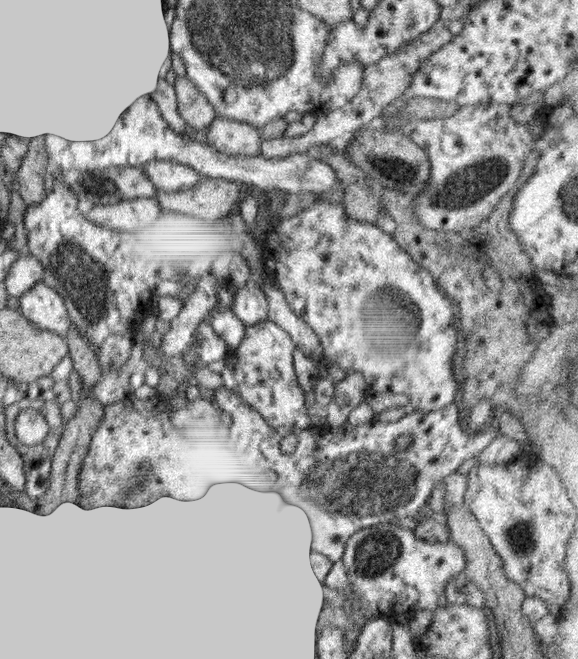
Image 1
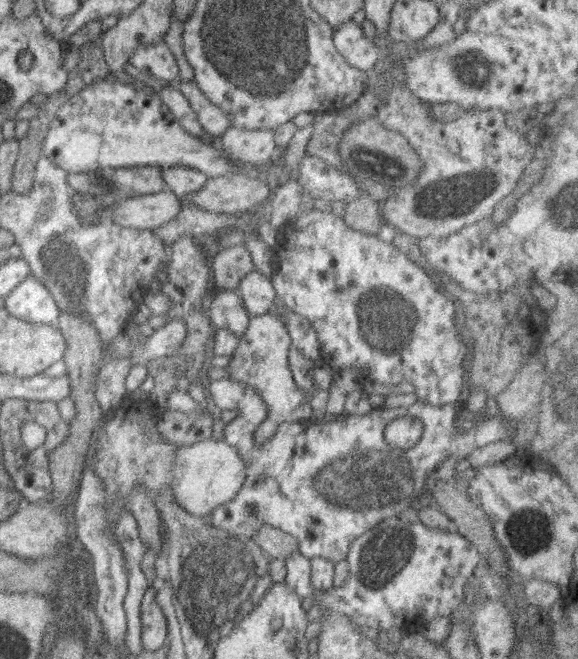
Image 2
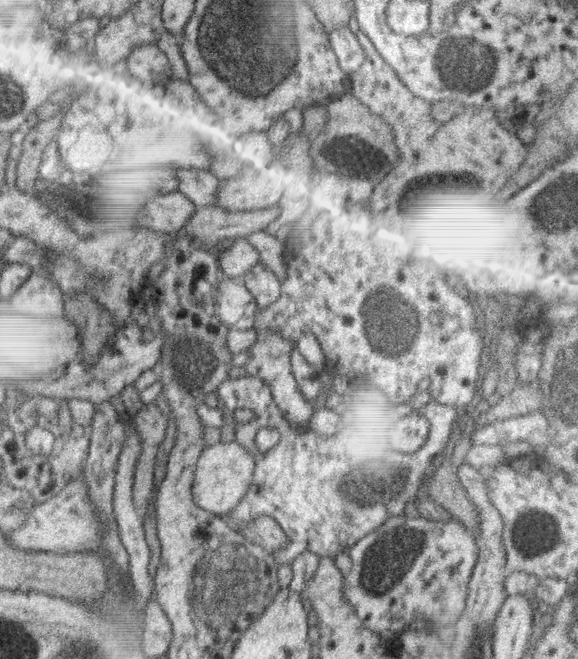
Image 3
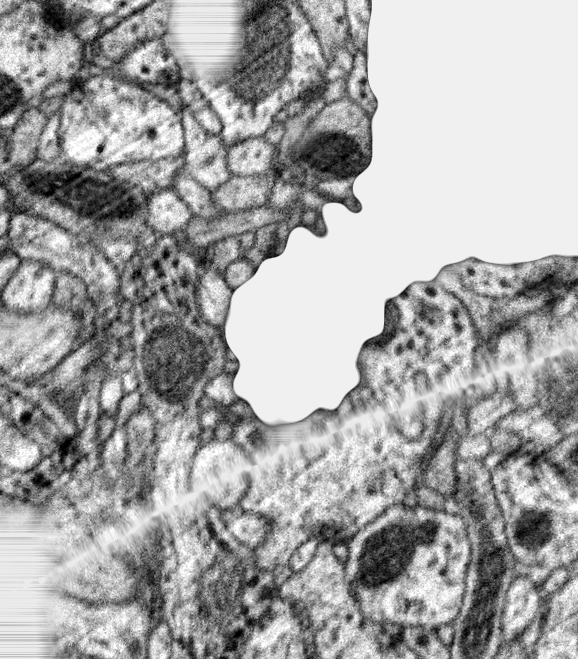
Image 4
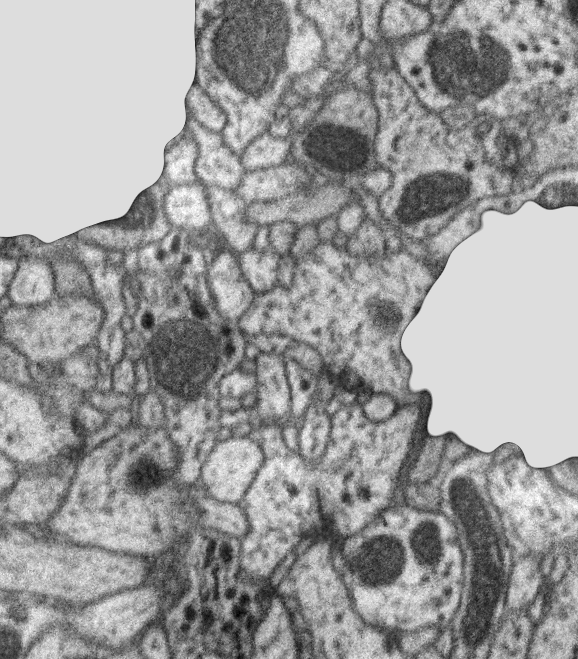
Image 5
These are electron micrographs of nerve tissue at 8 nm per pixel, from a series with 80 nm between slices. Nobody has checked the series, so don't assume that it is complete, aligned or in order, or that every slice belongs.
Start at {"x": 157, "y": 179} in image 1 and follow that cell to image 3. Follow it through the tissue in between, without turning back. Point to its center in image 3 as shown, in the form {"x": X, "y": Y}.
{"x": 199, "y": 186}

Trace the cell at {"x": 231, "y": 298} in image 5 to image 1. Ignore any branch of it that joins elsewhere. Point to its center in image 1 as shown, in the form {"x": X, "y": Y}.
{"x": 224, "y": 322}

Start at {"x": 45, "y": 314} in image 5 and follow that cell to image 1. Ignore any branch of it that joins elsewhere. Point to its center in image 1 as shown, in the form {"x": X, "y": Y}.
{"x": 24, "y": 354}

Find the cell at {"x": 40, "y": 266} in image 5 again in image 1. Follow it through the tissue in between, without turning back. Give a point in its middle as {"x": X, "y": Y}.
{"x": 47, "y": 310}

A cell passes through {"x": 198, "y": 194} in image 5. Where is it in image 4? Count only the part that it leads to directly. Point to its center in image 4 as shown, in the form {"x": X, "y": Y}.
{"x": 165, "y": 212}

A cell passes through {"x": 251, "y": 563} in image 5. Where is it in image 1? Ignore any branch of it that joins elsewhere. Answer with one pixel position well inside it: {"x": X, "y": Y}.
{"x": 346, "y": 479}

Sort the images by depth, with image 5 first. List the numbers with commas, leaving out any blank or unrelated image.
5, 4, 3, 2, 1

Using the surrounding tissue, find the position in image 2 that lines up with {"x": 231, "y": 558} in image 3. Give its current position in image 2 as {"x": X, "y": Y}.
{"x": 225, "y": 556}

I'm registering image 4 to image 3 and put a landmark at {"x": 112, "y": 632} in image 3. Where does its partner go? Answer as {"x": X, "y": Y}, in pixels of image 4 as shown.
{"x": 120, "y": 635}

